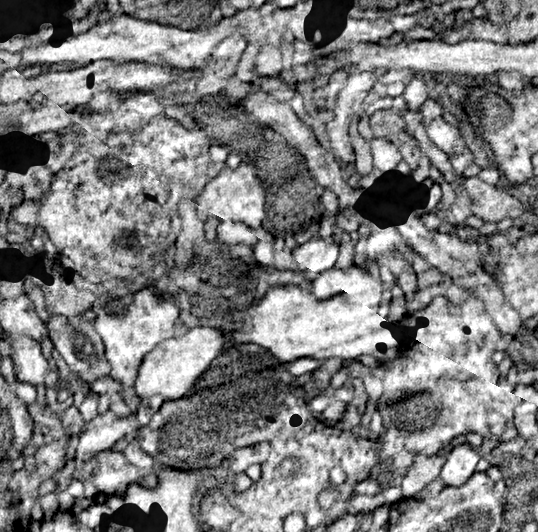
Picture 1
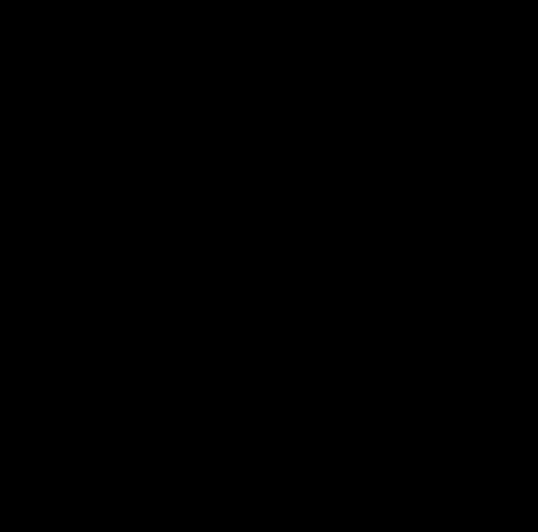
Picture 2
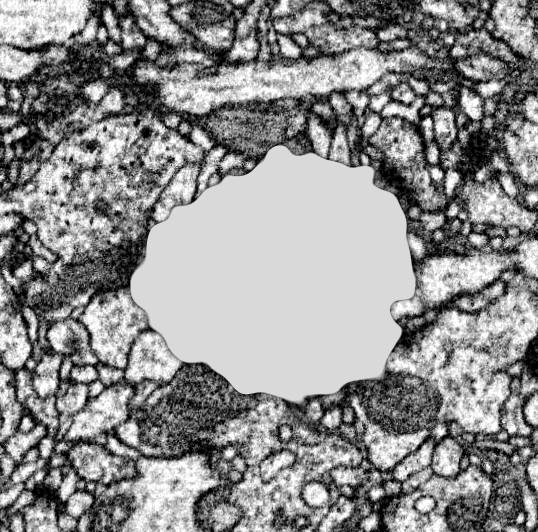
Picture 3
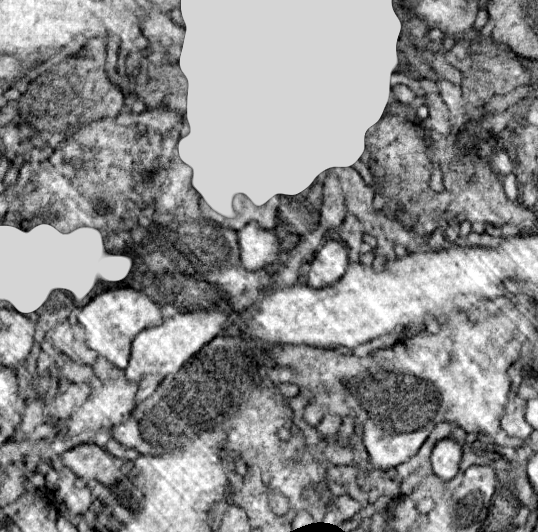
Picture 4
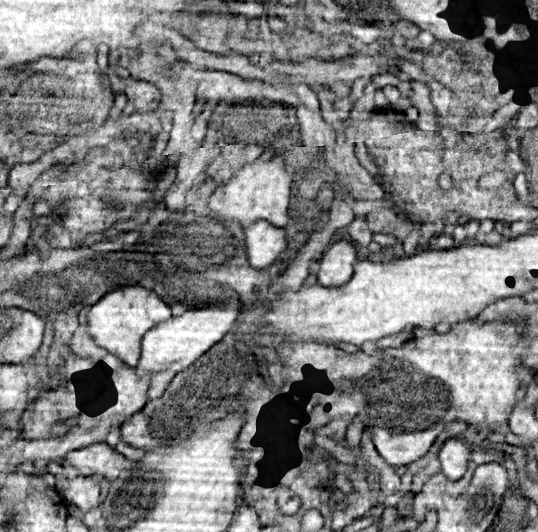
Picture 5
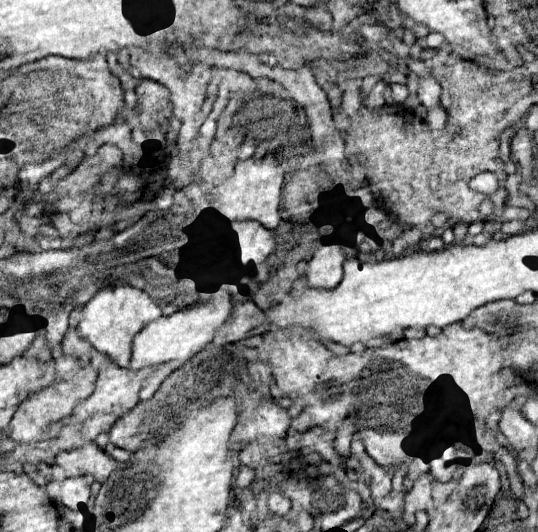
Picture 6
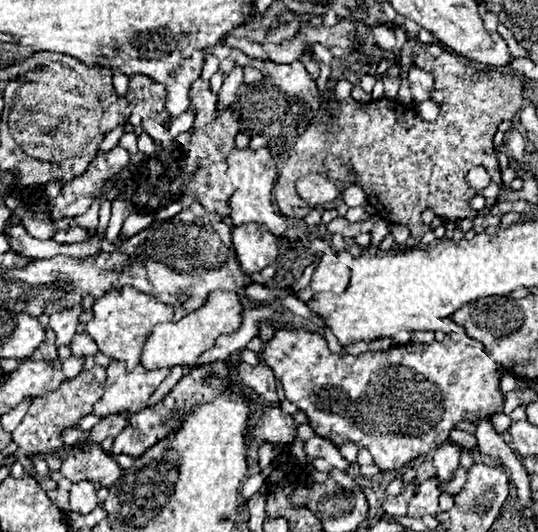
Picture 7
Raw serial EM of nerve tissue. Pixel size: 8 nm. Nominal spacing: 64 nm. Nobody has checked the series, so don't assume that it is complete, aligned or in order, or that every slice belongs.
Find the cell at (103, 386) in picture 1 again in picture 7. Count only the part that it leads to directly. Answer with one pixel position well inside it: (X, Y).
(33, 378)

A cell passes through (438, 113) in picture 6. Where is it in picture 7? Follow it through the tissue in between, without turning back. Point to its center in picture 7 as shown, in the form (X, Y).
(429, 112)

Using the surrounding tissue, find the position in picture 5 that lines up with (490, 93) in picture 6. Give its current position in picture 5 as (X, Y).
(480, 94)

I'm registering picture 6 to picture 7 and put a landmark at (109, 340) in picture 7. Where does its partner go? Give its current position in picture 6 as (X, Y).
(102, 335)

